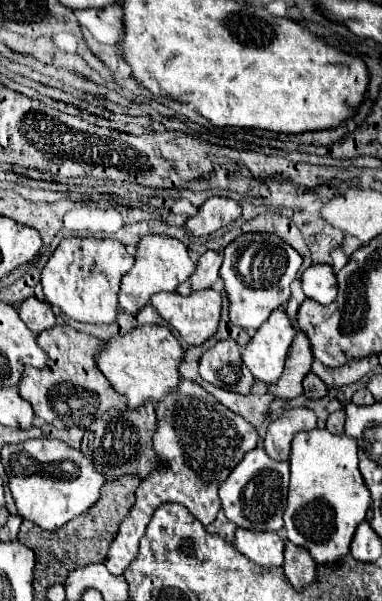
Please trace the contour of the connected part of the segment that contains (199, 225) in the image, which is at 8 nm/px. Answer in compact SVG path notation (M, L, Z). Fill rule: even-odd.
M210 197L194 217L188 217L184 227L196 237L206 237L216 229L236 221L240 213L242 213L242 207L238 201L228 197Z

